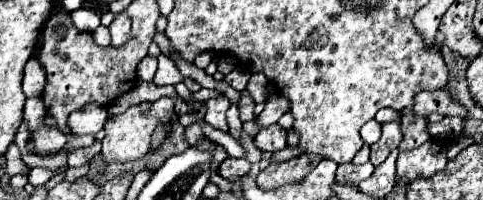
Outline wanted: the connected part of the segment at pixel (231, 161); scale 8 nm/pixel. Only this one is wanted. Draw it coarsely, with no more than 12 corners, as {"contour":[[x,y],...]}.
{"contour":[[227,157],[219,175],[233,179],[249,173],[247,159]]}

